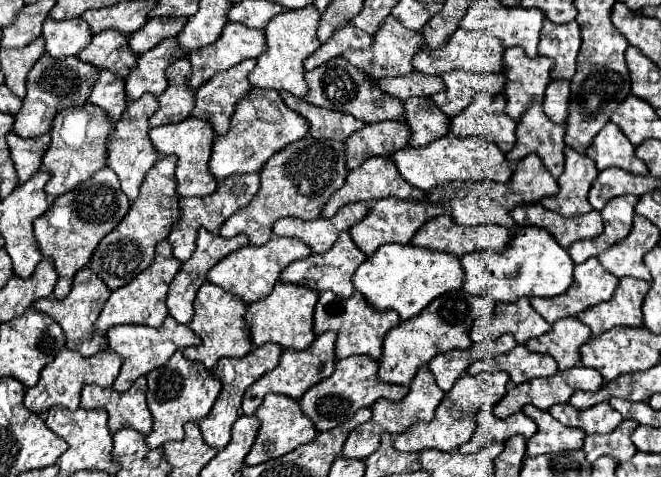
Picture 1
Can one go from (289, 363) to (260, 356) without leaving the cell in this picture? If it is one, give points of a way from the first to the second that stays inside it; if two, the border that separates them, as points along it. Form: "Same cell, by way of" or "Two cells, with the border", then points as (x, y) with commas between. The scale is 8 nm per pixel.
Two cells, with the border (240, 414), (241, 401), (245, 391), (265, 373), (278, 367), (282, 350)

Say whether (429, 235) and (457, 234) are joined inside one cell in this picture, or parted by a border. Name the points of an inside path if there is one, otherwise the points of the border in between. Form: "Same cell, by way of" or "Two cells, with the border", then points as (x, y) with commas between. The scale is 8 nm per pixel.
Same cell, by way of (443, 234)

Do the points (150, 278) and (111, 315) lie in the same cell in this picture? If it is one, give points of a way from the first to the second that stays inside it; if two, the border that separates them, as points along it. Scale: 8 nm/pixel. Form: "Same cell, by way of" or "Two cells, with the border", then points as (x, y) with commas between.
Same cell, by way of (141, 306)

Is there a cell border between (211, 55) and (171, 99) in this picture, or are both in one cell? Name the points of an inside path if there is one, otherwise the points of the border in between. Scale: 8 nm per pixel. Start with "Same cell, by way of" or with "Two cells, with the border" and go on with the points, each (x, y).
Two cells, with the border (188, 56), (190, 61), (191, 73), (189, 73), (187, 85), (194, 90)

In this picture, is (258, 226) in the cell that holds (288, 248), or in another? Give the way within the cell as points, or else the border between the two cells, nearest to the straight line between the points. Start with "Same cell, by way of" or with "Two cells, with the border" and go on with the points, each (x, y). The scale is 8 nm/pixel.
Two cells, with the border (249, 244), (254, 245), (255, 247), (260, 247), (261, 245), (267, 243), (267, 241), (270, 241), (274, 236)

